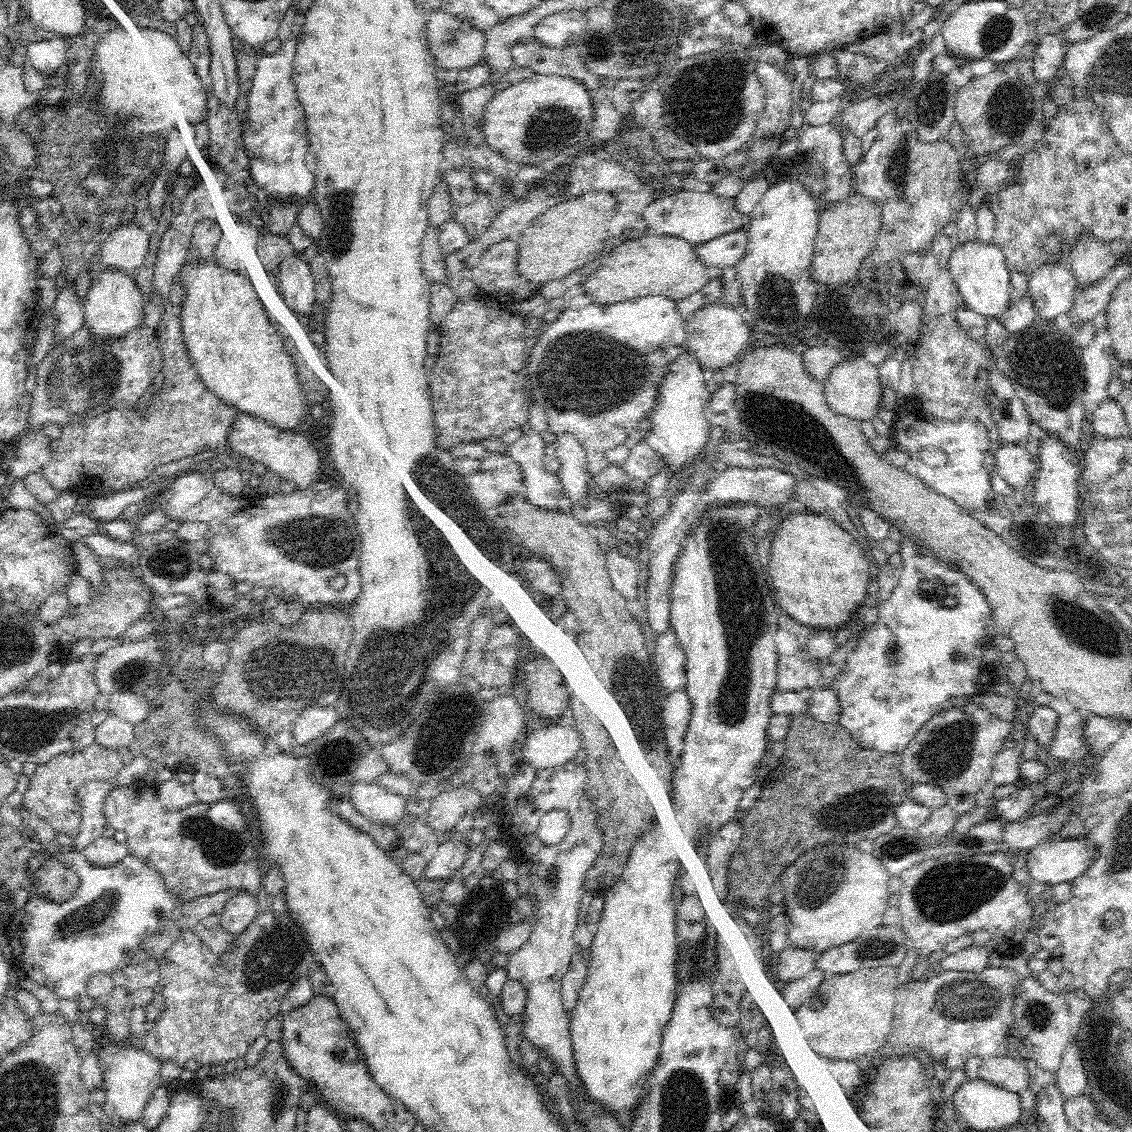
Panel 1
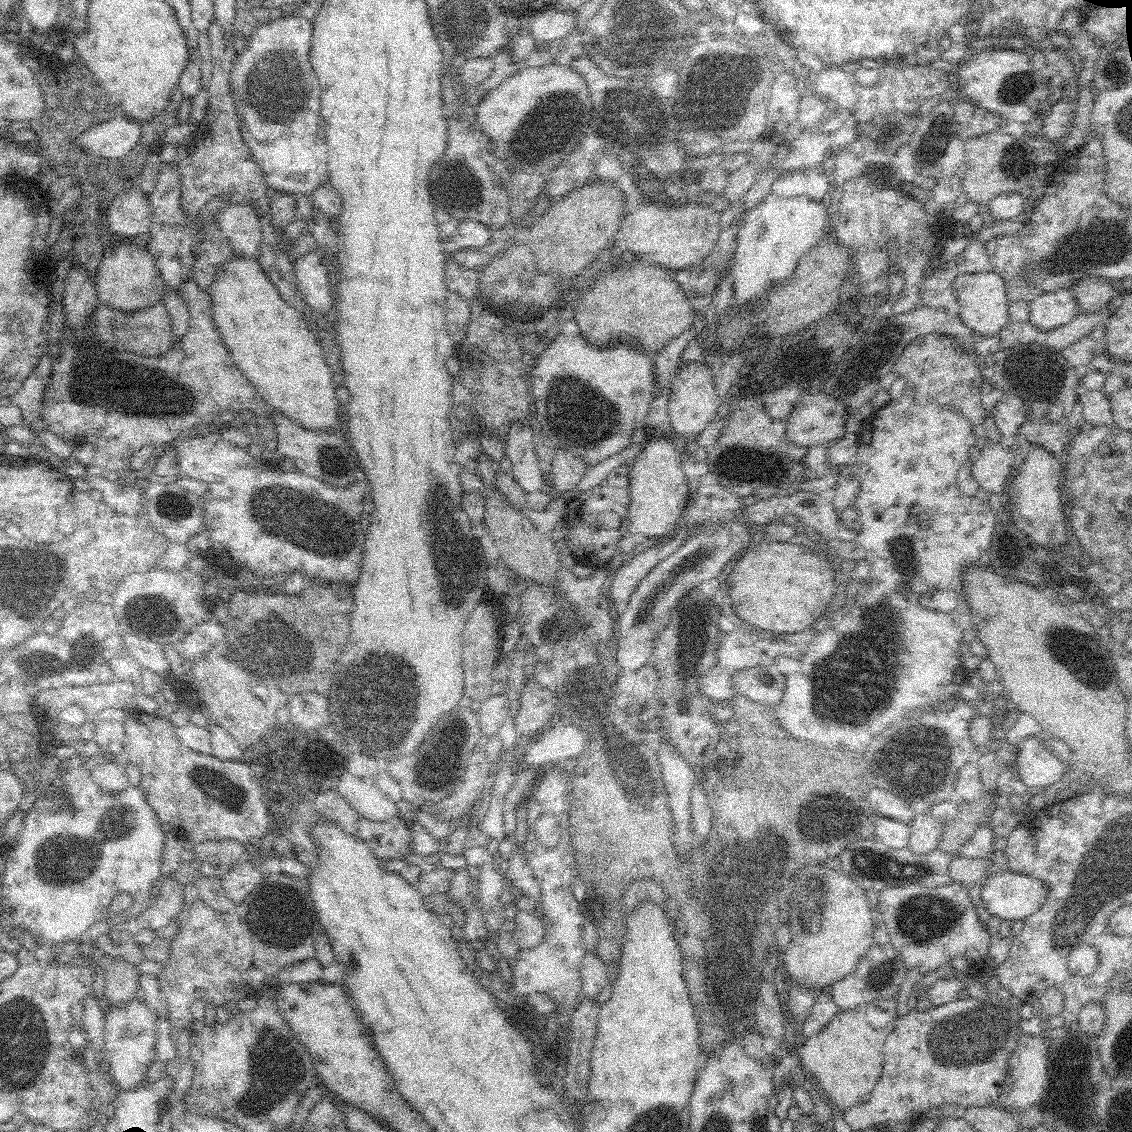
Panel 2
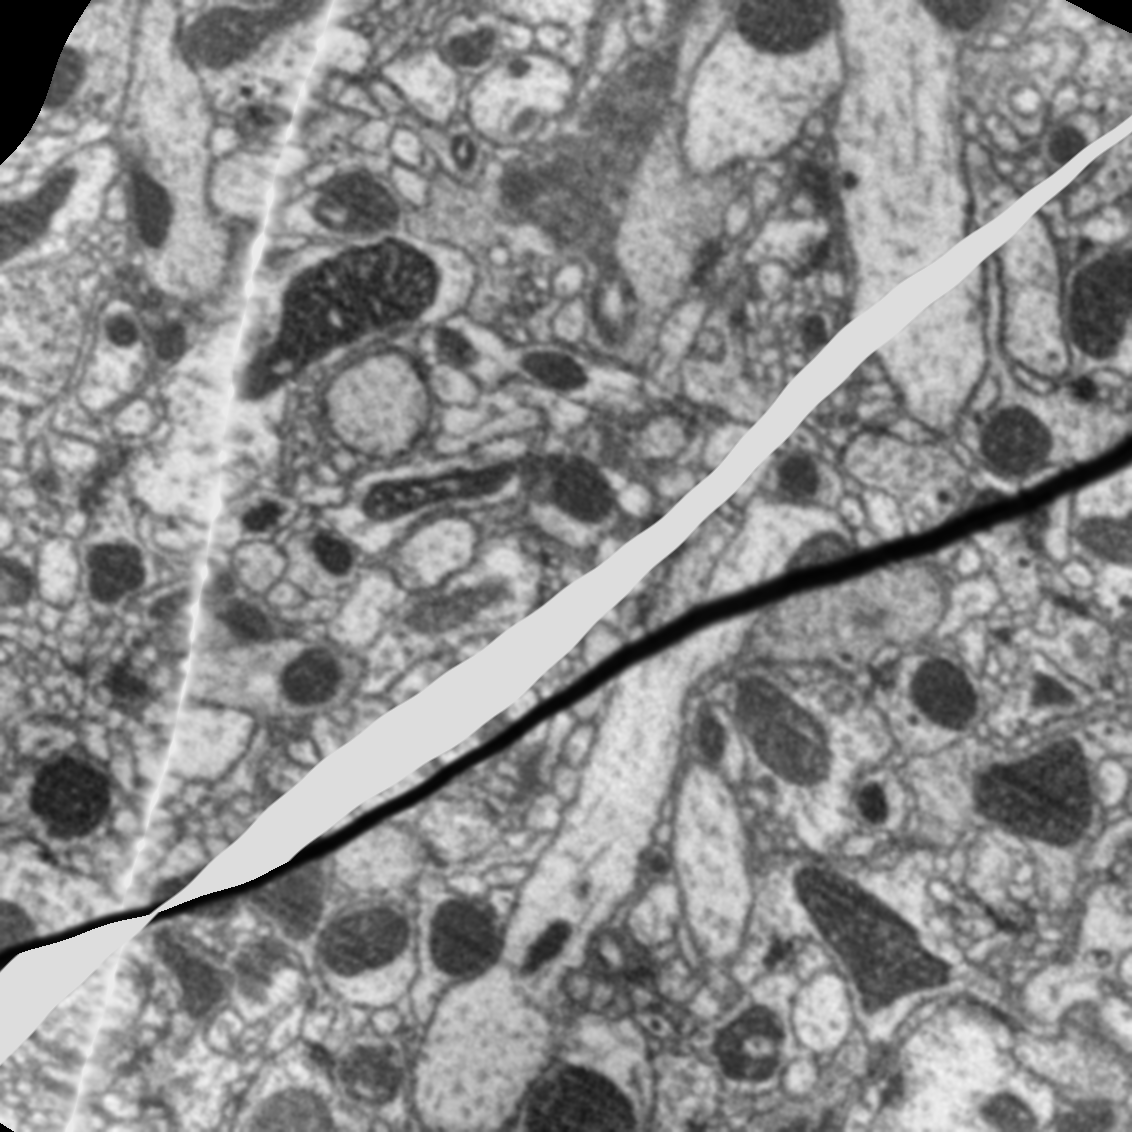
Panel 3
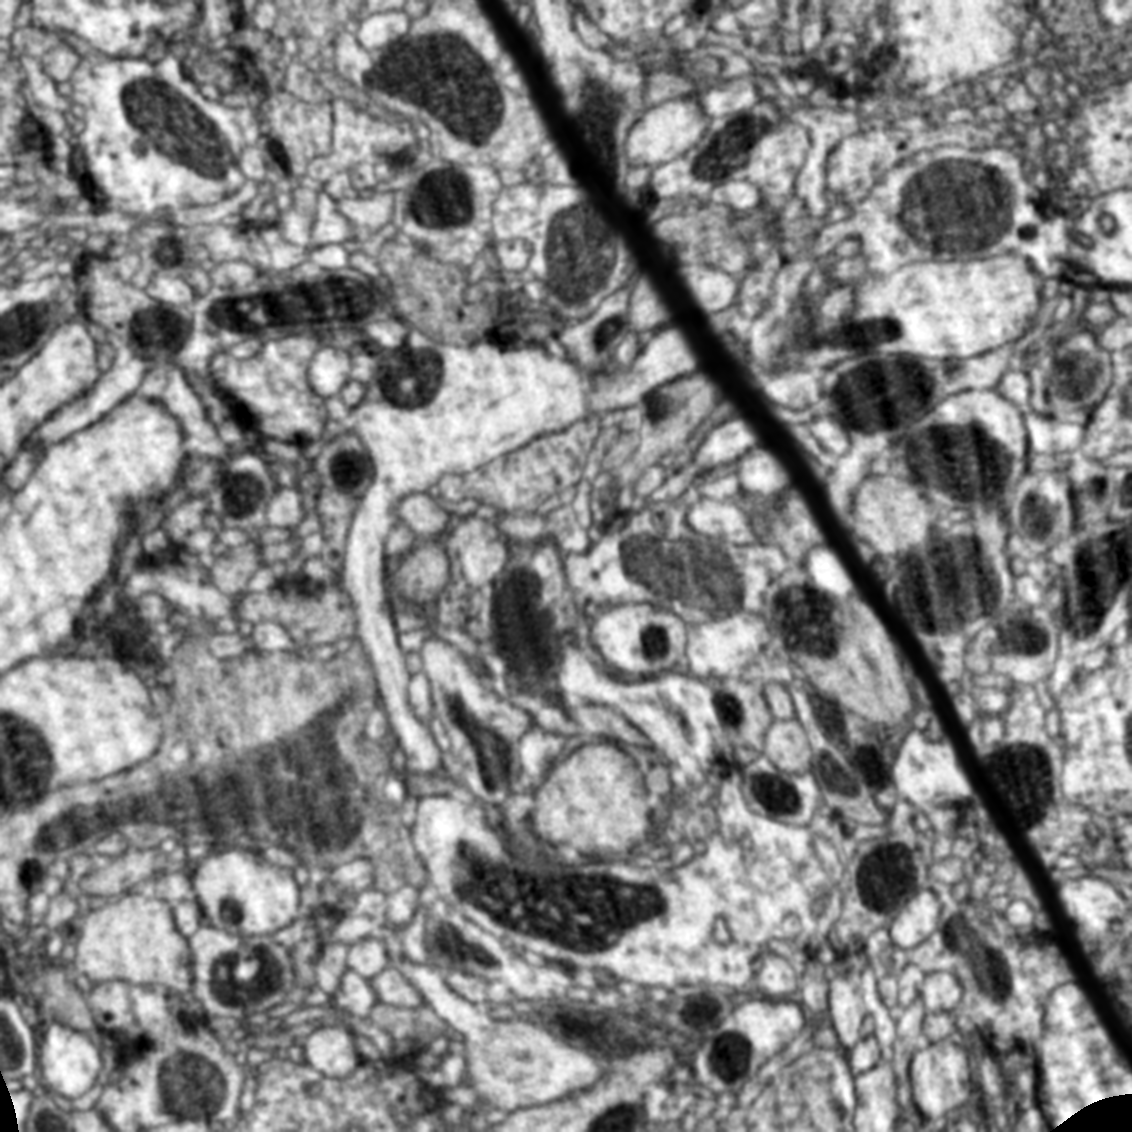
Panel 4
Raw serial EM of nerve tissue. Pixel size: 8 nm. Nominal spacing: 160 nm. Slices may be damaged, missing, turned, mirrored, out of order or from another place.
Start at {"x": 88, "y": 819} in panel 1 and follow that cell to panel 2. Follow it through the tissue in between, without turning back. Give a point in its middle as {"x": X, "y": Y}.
{"x": 110, "y": 725}

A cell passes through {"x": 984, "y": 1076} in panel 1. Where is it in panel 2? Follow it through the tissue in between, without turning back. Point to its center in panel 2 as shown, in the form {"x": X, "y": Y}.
{"x": 994, "y": 1125}

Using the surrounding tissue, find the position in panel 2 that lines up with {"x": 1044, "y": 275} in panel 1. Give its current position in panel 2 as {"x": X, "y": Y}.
{"x": 1038, "y": 295}

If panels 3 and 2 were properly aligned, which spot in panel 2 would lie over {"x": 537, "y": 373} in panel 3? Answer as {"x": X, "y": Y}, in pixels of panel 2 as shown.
{"x": 668, "y": 691}

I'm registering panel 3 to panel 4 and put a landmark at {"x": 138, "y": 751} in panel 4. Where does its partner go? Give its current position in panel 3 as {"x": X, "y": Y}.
{"x": 705, "y": 100}

